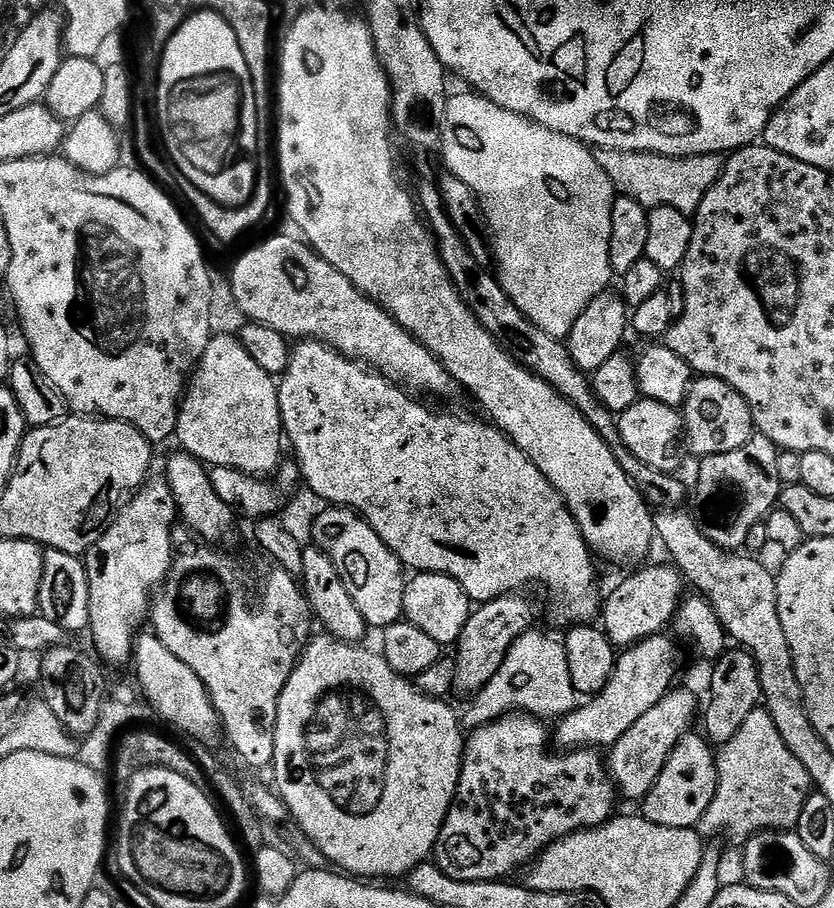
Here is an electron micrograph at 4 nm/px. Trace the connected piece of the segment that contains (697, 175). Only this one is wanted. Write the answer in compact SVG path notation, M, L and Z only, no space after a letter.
M653 152L627 153L628 180L616 184L616 192L637 200L645 209L670 206L685 214L695 214L702 198L724 171L724 160L715 156L659 156Z

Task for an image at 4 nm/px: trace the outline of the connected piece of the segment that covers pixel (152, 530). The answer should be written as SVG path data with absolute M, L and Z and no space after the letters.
M163 478L149 479L144 487L131 497L116 513L108 529L102 534L99 545L91 548L83 557L84 569L88 575L90 586L90 622L88 628L92 632L92 640L96 650L108 664L128 664L132 659L132 651L136 649L136 638L146 624L154 593L168 577L172 568L174 540L172 544L172 523L177 523L176 503L170 494L168 481Z

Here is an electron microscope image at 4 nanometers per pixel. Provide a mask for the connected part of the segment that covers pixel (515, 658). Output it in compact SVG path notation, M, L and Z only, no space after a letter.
M539 630L528 632L520 640L515 640L494 678L490 678L471 700L468 720L472 726L488 724L509 714L527 714L532 718L567 716L577 707L578 694L570 682L563 643Z

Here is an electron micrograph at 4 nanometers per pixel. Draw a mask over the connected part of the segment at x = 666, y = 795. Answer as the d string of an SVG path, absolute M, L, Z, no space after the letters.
M689 734L681 738L675 750L666 758L652 789L642 801L642 815L658 826L696 828L715 793L716 756L713 749L703 735Z

